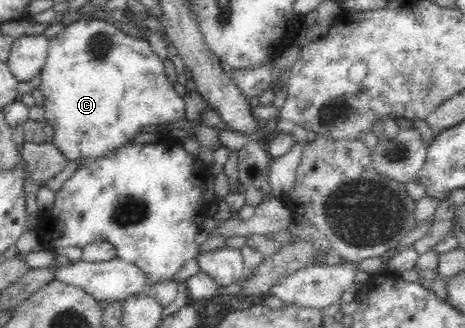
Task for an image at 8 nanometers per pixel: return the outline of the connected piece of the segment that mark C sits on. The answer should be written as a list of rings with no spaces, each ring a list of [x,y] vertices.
[[[82,16],[79,20],[73,22],[73,24],[64,26],[53,38],[50,38],[47,58],[43,68],[40,70],[40,75],[41,83],[38,89],[44,96],[42,108],[44,109],[45,118],[54,129],[52,143],[67,157],[67,160],[81,162],[95,160],[116,151],[116,148],[128,145],[134,135],[141,132],[141,128],[144,126],[172,124],[186,116],[184,98],[173,89],[173,83],[169,80],[164,69],[164,61],[161,61],[159,56],[151,49],[149,41],[145,37],[133,38],[133,36],[117,29],[115,25],[110,24],[104,19],[83,19]]]

